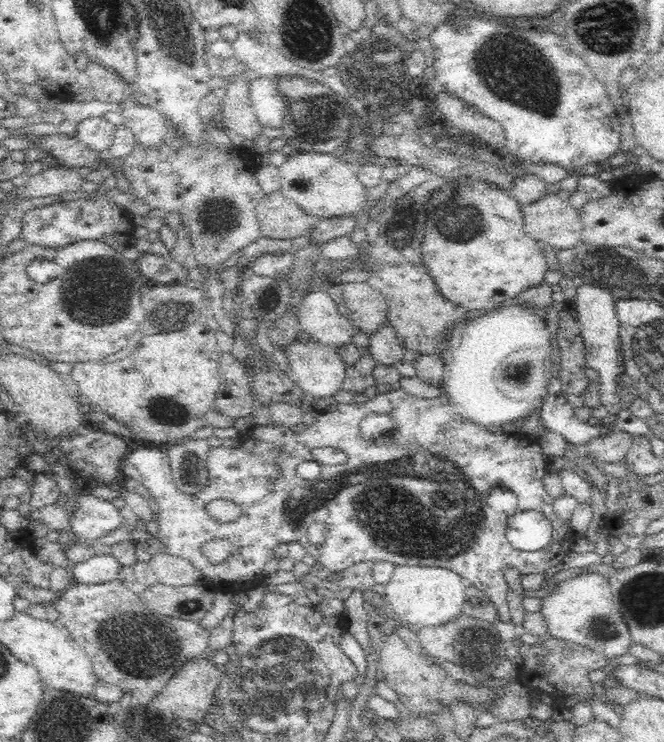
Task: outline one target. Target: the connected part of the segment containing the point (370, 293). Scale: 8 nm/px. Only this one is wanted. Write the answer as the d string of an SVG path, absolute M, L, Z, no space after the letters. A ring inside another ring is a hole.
M350 282L342 286L342 300L357 330L373 335L381 324L388 323L386 297L367 282Z

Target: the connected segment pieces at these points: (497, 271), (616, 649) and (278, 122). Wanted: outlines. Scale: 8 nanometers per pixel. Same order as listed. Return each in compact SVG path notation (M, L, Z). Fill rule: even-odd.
M463 173L448 186L432 192L428 203L429 214L421 244L421 255L428 274L437 286L437 291L446 300L450 300L462 308L468 308L468 310L494 310L507 303L511 298L518 296L523 290L548 279L549 268L543 253L543 245L527 235L524 228L522 205L508 191L504 191L492 183L474 178L468 173ZM452 228L470 228L470 230L462 238L458 238L458 236L444 238L446 234L452 234Z
M587 573L570 577L557 584L546 597L541 598L541 614L547 622L547 632L552 639L579 644L604 655L610 664L617 656L626 654L634 643L630 629L618 611L607 576Z
M259 77L249 82L252 110L263 127L281 128L288 100L282 96L276 78Z

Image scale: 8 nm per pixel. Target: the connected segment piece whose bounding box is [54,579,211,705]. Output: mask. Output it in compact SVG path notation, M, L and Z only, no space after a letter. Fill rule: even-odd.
M116 579L104 584L75 583L59 594L54 605L60 614L57 624L64 622L74 642L90 657L90 668L97 678L120 687L124 692L131 692L133 698L144 705L150 704L156 693L164 691L166 684L186 661L202 656L211 637L210 631L200 623L154 614L141 602L138 594L125 587L125 580Z

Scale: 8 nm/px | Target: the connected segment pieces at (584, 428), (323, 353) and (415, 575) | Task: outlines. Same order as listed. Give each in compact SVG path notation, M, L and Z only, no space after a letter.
M559 390L558 394L552 394L540 404L541 430L552 431L561 434L567 442L582 446L599 435L610 433L607 426L583 425L574 415L574 408L566 400L566 396Z
M299 339L292 341L284 348L288 358L289 377L294 383L311 398L326 398L334 396L340 391L340 386L346 375L348 365L340 359L338 347L322 344L314 339L301 342Z
M395 565L388 584L385 584L387 608L397 620L406 620L420 627L420 620L452 620L460 612L460 575L440 567Z

